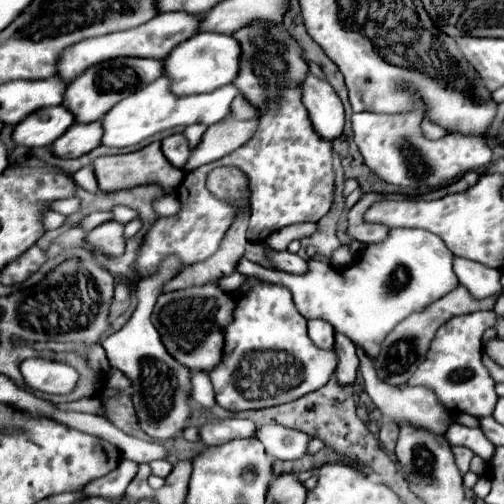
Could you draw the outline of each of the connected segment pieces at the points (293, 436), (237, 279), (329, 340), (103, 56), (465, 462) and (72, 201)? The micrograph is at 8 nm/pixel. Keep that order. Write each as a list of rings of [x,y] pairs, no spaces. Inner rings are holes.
[[[264,425],[264,427],[260,427],[260,431],[256,431],[256,439],[260,439],[264,443],[266,453],[274,459],[298,459],[306,453],[310,435],[292,431],[288,427]]]
[[[237,271],[217,281],[218,285],[226,292],[231,292],[240,287],[249,277]]]
[[[310,319],[308,321],[308,335],[310,335],[310,339],[318,347],[324,347],[324,349],[332,349],[334,347],[334,335],[336,335],[336,331],[324,319]]]
[[[182,11],[160,13],[160,15],[152,17],[150,21],[146,21],[140,27],[108,33],[108,35],[102,35],[102,37],[82,39],[80,43],[74,43],[72,47],[66,47],[60,53],[56,75],[70,83],[78,75],[82,75],[88,67],[92,67],[96,63],[102,63],[102,61],[108,61],[108,59],[116,59],[116,57],[154,57],[154,59],[162,59],[164,55],[168,55],[168,51],[172,51],[172,47],[176,47],[178,43],[182,43],[184,39],[188,39],[196,33],[200,17],[202,15],[188,15],[188,13],[182,13]]]
[[[452,447],[452,453],[456,457],[456,465],[458,465],[460,473],[464,475],[468,471],[468,467],[470,467],[470,459],[474,457],[474,453],[468,447]]]
[[[68,197],[68,199],[58,199],[58,201],[48,203],[48,209],[58,211],[62,215],[72,215],[78,211],[78,205],[80,205],[80,201],[76,197]]]

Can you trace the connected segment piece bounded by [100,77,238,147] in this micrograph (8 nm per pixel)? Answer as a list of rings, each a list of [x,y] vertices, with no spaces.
[[[160,77],[148,87],[142,87],[140,91],[134,91],[120,103],[116,103],[104,117],[102,117],[102,145],[106,147],[130,147],[146,137],[166,131],[178,125],[192,125],[192,123],[204,123],[212,125],[230,111],[232,99],[238,95],[234,85],[224,85],[212,93],[202,93],[202,95],[190,95],[190,97],[176,97],[168,91],[168,79]]]

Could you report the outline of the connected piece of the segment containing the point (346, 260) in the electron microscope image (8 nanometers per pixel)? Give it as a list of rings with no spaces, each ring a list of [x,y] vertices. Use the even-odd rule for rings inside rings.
[[[342,245],[340,249],[336,249],[334,255],[332,255],[332,259],[330,259],[330,263],[334,267],[348,267],[348,265],[352,265],[354,263],[354,257],[350,253],[350,247],[348,245]]]

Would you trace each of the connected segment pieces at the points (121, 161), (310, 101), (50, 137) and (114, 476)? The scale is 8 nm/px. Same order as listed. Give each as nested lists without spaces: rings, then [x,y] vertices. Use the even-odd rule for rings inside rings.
[[[158,141],[146,145],[138,151],[132,151],[132,153],[98,157],[92,167],[94,167],[94,175],[98,179],[98,187],[102,191],[118,191],[118,189],[134,187],[134,185],[144,185],[144,183],[160,183],[162,189],[176,189],[180,185],[180,181],[184,179],[184,173],[180,169],[176,169],[172,163],[168,163]]]
[[[308,75],[302,85],[302,101],[308,109],[314,131],[322,139],[334,141],[342,135],[344,107],[338,95],[332,91],[330,83]]]
[[[42,107],[32,115],[26,115],[18,125],[14,125],[12,141],[30,149],[52,145],[60,133],[72,125],[72,113],[66,107]]]
[[[122,459],[114,471],[110,471],[108,475],[104,475],[100,479],[94,479],[80,491],[86,497],[104,497],[108,501],[114,501],[124,495],[128,483],[136,475],[136,471],[138,471],[138,463],[130,463],[130,461]]]

